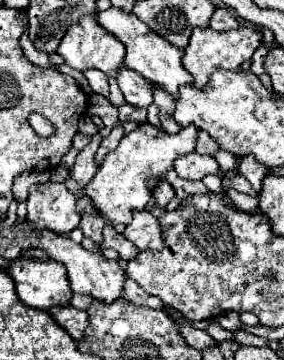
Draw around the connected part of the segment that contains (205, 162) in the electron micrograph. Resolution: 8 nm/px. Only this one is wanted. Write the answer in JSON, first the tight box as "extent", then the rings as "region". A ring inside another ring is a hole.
{"extent":[173,152,219,180],"region":[[[193,152],[193,154],[179,156],[173,164],[173,170],[185,180],[201,180],[207,174],[217,174],[219,164],[215,162],[213,156],[201,156]]]}

